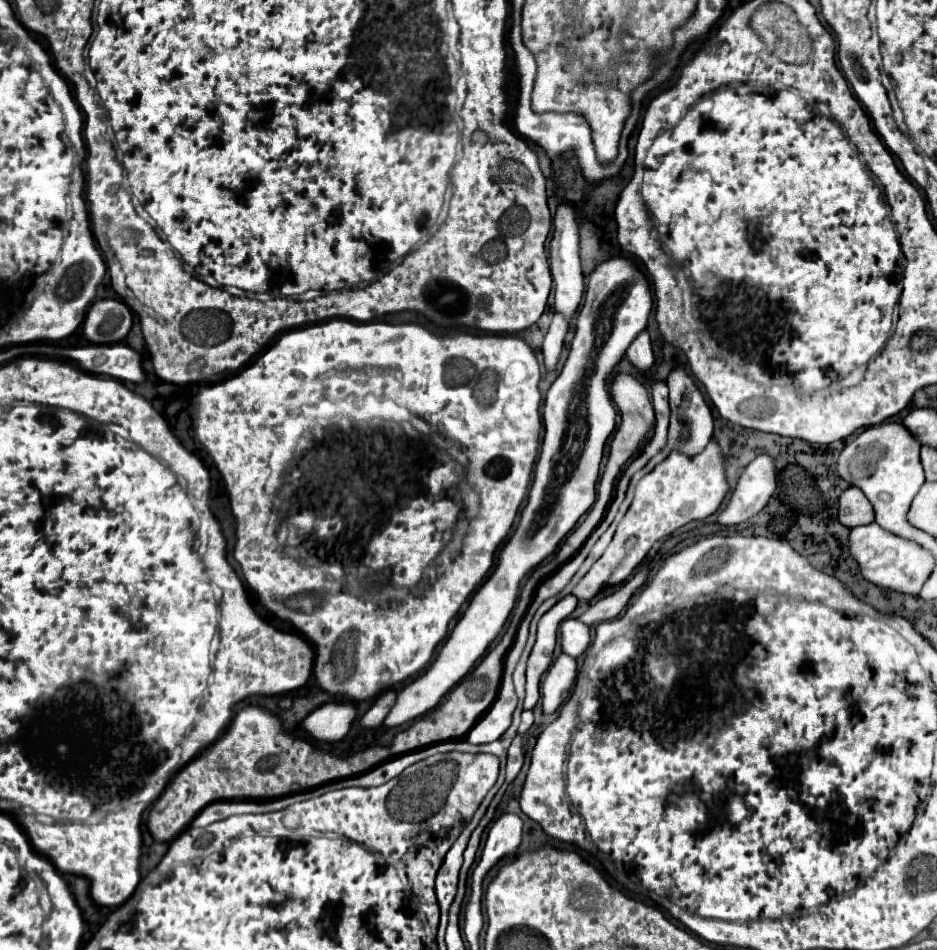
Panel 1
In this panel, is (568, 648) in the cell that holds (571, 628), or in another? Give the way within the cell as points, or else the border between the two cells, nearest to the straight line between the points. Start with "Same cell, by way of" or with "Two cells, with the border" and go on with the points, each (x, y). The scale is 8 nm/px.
Same cell, by way of (568, 637)

